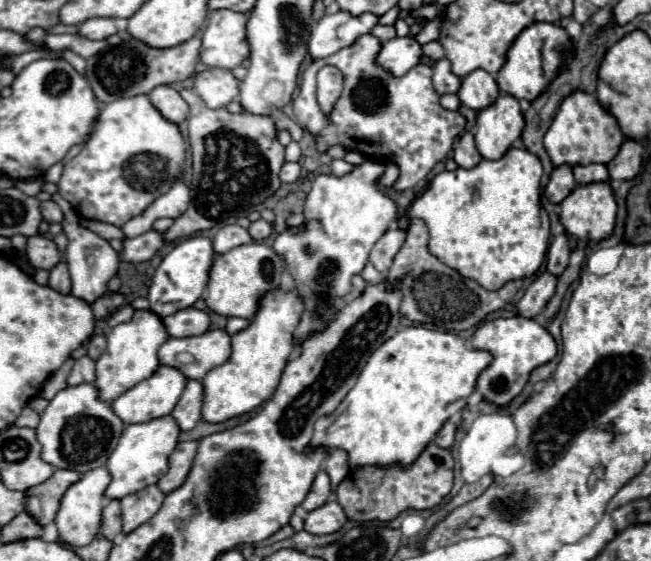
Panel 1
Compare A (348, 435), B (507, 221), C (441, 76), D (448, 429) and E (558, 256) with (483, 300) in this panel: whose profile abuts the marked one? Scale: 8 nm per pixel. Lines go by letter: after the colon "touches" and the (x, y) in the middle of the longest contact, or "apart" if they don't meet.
A: touches (434, 327)
B: touches (453, 267)
C: apart
D: apart
E: apart

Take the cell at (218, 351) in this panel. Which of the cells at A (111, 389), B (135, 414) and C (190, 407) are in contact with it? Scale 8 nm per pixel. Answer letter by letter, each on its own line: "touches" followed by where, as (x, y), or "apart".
A: touches (158, 349)
B: touches (176, 368)
C: touches (194, 379)

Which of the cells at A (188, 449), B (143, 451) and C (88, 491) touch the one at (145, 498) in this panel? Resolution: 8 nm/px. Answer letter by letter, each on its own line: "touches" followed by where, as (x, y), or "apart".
A: touches (161, 489)
B: touches (137, 491)
C: apart

